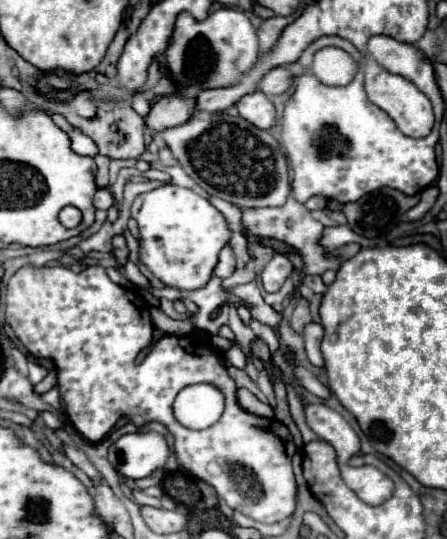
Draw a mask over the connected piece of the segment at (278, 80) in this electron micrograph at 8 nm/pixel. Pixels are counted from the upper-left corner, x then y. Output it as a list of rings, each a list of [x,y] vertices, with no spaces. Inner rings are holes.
[[[274,67],[262,77],[262,81],[258,83],[258,89],[262,93],[266,93],[268,97],[272,97],[272,95],[280,95],[280,93],[288,91],[290,83],[292,83],[290,71],[286,67]]]

